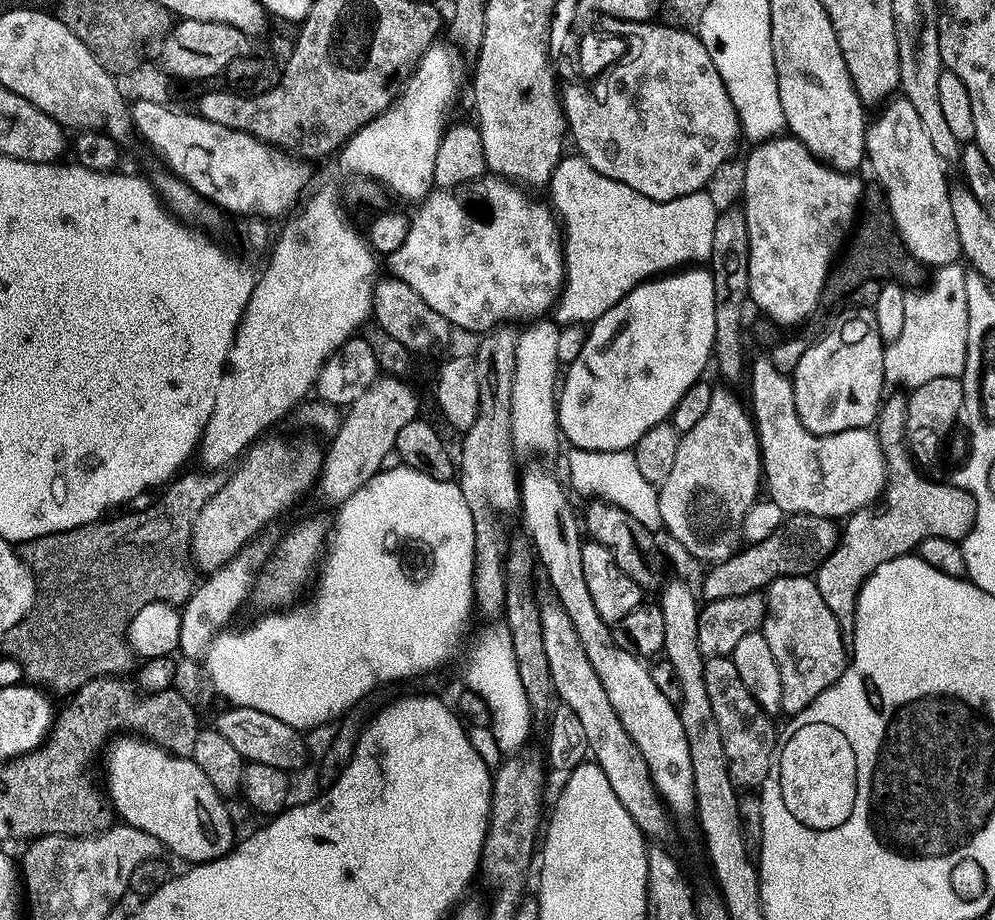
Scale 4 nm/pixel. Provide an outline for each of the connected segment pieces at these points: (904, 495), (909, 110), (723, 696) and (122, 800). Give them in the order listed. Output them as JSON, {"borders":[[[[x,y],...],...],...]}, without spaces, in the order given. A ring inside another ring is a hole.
{"borders":[[[[894,390],[885,395],[880,405],[880,413],[876,416],[874,431],[880,443],[884,460],[888,464],[888,482],[884,486],[880,499],[875,504],[858,509],[843,521],[844,529],[841,532],[839,529],[838,539],[833,543],[831,554],[820,563],[819,568],[814,573],[818,594],[822,594],[826,606],[830,606],[830,614],[834,614],[842,638],[846,642],[851,641],[854,634],[858,594],[862,590],[866,578],[870,578],[870,574],[874,574],[874,570],[878,570],[878,566],[882,566],[882,562],[890,562],[899,556],[909,555],[913,550],[919,549],[916,547],[923,540],[953,540],[953,542],[959,542],[964,539],[966,534],[970,534],[970,530],[974,526],[976,500],[970,493],[950,482],[939,484],[936,480],[927,480],[920,473],[923,471],[913,460],[912,451],[904,440],[906,438],[907,405],[908,397],[901,391]]],[[[889,99],[877,112],[880,113],[877,114],[876,121],[873,124],[871,121],[866,128],[866,160],[869,165],[872,163],[872,172],[877,176],[873,177],[884,189],[886,207],[892,213],[900,237],[912,251],[912,257],[925,266],[957,263],[962,255],[958,229],[954,224],[953,211],[950,210],[948,193],[950,178],[944,173],[946,171],[944,159],[940,157],[938,150],[934,150],[934,142],[930,142],[930,137],[922,127],[922,118],[918,118],[918,110],[914,110],[914,106],[910,106],[908,100]]],[[[710,656],[704,661],[706,694],[714,709],[714,722],[718,722],[718,734],[722,734],[722,750],[726,750],[726,762],[730,778],[737,789],[759,789],[770,774],[772,757],[776,754],[778,728],[772,725],[773,717],[758,706],[754,694],[746,690],[731,656]]],[[[132,734],[121,735],[107,752],[106,796],[123,823],[158,838],[167,851],[188,860],[189,865],[217,860],[232,851],[236,828],[225,797],[214,790],[210,778],[191,758],[173,756],[151,740]]]]}

